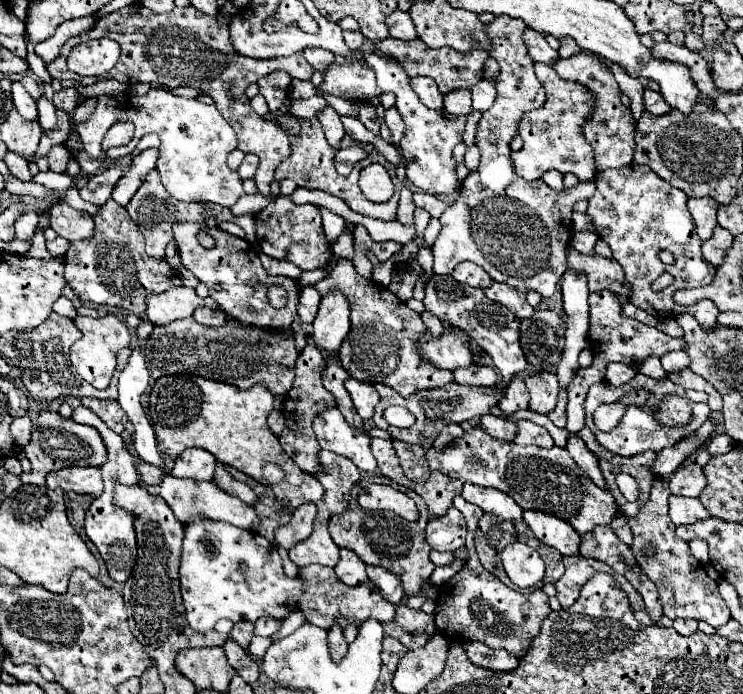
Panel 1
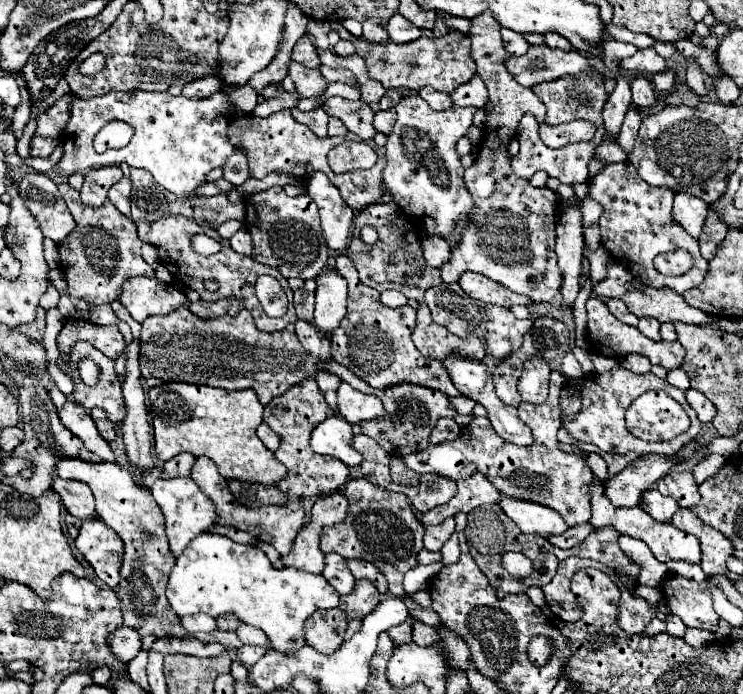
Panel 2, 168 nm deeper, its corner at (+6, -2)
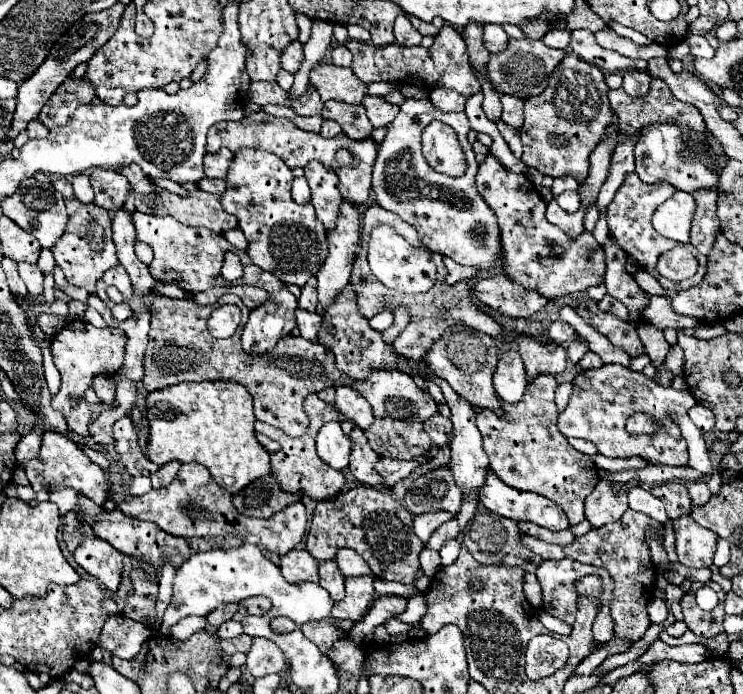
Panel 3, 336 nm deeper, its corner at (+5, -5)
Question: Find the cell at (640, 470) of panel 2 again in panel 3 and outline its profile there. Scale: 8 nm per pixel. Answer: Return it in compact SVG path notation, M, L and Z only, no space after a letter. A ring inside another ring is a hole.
M605 478L599 480L593 494L585 498L585 518L591 522L593 528L621 520L623 512L629 508L625 498L629 486L641 486L641 482L631 480L621 484L621 482L611 482Z

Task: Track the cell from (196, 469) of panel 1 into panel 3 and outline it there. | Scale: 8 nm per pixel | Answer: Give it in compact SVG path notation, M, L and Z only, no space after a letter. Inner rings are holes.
M173 460L173 462L161 466L155 474L151 474L153 488L165 488L165 486L169 486L169 484L173 482L173 478L177 476L179 468L181 468L181 462L177 462L177 460Z

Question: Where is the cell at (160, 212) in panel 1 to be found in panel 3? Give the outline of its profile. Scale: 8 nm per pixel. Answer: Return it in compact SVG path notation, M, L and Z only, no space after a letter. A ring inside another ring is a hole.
M131 164L131 166L125 166L121 168L121 172L127 176L129 184L133 186L135 190L135 210L137 212L145 212L145 214L155 214L157 216L173 216L176 220L187 226L201 226L201 228L207 228L211 232L227 232L231 228L237 226L237 218L233 218L231 214L227 214L221 206L221 196L217 194L207 194L203 190L195 190L191 192L187 198L181 198L177 194L171 194L159 186L155 186L143 172L137 164Z

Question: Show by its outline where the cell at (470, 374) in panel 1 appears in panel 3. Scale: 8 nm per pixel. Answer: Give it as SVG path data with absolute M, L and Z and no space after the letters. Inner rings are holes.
M451 326L441 340L437 340L431 350L425 354L425 362L429 364L429 368L441 376L443 380L447 380L451 384L451 388L463 396L465 400L469 400L473 406L479 408L487 408L487 410L495 410L495 414L501 418L503 410L499 404L499 398L495 394L493 388L493 372L495 372L495 354L497 354L497 346L493 344L493 338L481 332L475 332L471 328L465 326Z

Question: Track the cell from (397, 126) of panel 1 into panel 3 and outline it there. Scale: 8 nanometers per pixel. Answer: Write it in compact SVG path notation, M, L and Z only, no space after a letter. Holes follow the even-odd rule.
M365 96L361 104L367 108L367 116L375 128L387 128L399 114L399 106L389 104L379 96Z

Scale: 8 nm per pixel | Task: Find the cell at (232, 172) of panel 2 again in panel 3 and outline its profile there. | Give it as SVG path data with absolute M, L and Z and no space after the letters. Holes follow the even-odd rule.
M221 148L215 154L205 154L203 164L205 164L205 176L209 178L225 178L229 170L229 162L233 162L233 152L227 148Z

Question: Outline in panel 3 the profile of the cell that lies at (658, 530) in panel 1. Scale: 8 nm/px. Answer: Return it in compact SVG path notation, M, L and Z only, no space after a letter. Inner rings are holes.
M693 584L693 588L689 592L685 592L685 596L681 598L681 608L683 608L683 616L685 616L685 624L691 632L695 632L697 636L717 636L719 632L723 632L723 618L725 618L725 612L723 612L723 598L725 598L725 592L721 586L713 586L715 592L719 594L719 604L711 610L711 612L705 612L697 606L695 602L695 588L699 584Z

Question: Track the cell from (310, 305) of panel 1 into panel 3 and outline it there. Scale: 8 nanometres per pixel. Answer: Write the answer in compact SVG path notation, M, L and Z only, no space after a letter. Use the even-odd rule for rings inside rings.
M309 278L309 282L301 288L299 308L317 310L317 282L315 282L315 278Z

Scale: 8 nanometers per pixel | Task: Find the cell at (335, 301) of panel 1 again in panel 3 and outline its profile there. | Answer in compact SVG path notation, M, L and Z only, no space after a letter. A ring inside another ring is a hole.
M343 202L341 204L341 214L339 214L339 220L337 220L337 228L331 230L327 234L327 242L329 242L329 254L327 254L327 260L325 264L321 266L321 270L317 272L317 292L319 292L319 306L323 310L329 310L329 306L333 302L337 302L337 294L347 286L349 282L349 276L351 276L351 266L353 266L353 260L355 260L355 254L357 254L357 248L359 248L359 228L361 228L361 222L359 222L359 212L357 208L351 204L351 202Z

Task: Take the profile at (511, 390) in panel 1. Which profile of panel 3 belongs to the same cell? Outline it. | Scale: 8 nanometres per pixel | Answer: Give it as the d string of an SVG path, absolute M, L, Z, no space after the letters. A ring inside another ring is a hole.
M509 350L501 354L497 370L493 374L493 386L503 402L517 404L521 400L527 386L527 376L519 352Z

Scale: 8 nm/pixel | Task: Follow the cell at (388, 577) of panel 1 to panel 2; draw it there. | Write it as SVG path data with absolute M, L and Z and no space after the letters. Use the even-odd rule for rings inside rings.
M348 559L346 563L348 563L348 569L352 571L352 575L354 575L356 579L370 579L382 595L388 593L388 583L386 583L384 575L382 575L372 563L362 561L362 559Z

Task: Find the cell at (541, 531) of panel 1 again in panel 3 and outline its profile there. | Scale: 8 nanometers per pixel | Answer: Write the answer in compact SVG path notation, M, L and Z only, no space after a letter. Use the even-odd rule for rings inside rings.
M491 470L487 472L487 484L481 488L479 500L493 514L515 522L533 522L549 530L569 528L565 512L561 512L553 500L533 492L513 490L511 486L505 486Z

